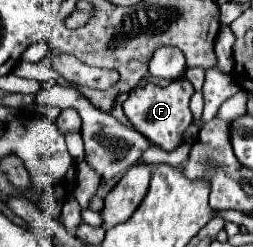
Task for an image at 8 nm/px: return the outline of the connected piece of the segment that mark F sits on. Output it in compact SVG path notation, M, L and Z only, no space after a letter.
M178 78L170 82L168 86L156 86L156 84L146 84L144 88L132 90L128 100L122 104L126 118L132 122L132 126L146 134L148 140L158 144L164 150L174 150L180 144L182 132L192 124L192 112L188 108L192 96L192 84L186 78Z

